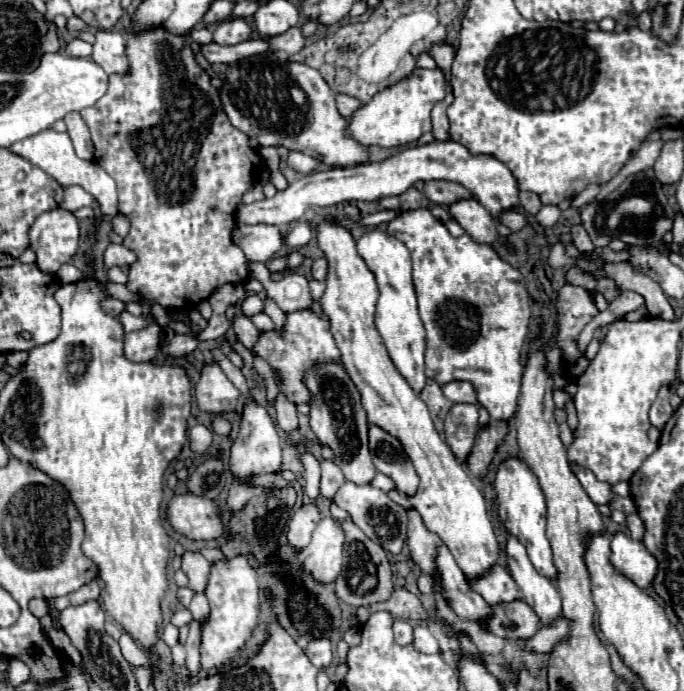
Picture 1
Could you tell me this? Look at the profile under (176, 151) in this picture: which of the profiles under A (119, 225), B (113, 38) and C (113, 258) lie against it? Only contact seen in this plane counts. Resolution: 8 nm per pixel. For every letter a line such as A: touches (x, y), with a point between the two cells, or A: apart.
A: touches (129, 222)
B: touches (128, 61)
C: touches (133, 252)

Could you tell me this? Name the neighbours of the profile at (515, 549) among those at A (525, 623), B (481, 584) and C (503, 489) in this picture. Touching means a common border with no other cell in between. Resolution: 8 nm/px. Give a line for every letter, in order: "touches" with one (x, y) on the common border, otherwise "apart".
A: touches (532, 609)
B: touches (513, 580)
C: touches (530, 560)

